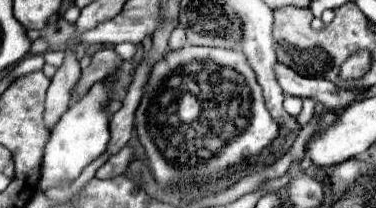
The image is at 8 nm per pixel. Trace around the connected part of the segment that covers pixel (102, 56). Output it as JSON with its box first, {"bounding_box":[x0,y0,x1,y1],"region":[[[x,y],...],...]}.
{"bounding_box":[73,50,121,94],"region":[[[99,50],[91,58],[91,64],[81,72],[81,78],[79,78],[77,86],[73,88],[73,92],[85,94],[95,82],[103,80],[117,64],[121,64],[121,58],[115,54],[115,50]]]}

